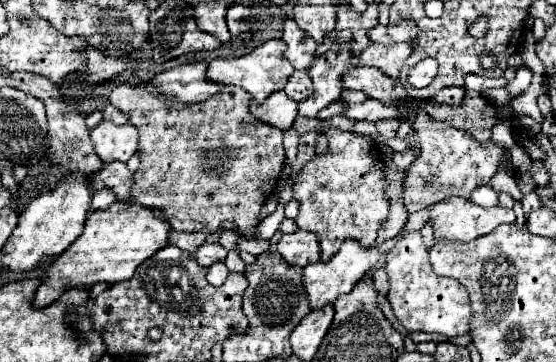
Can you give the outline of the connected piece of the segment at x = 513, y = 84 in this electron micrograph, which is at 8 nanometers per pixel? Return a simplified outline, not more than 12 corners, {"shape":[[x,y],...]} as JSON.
{"shape":[[516,67],[506,85],[510,101],[528,89],[532,71]]}

